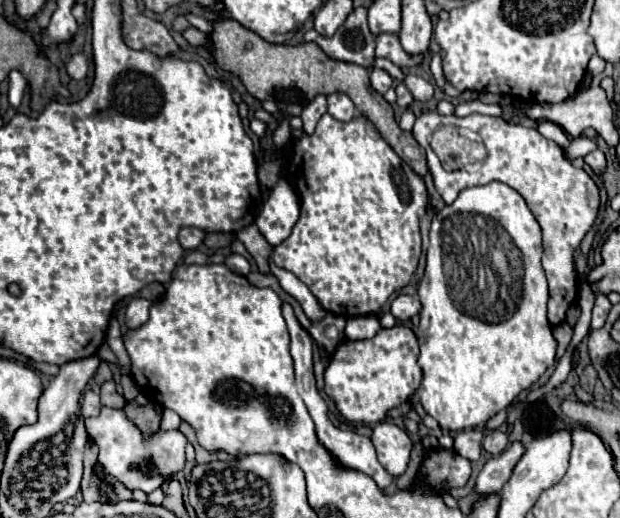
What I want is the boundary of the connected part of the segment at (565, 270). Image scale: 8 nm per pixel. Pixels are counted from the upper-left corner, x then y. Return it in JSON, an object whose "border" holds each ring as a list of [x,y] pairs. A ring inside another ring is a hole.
{"border":[[[422,113],[412,129],[414,139],[418,145],[426,151],[428,169],[432,173],[436,191],[444,199],[446,205],[450,205],[458,193],[466,187],[474,185],[486,185],[490,181],[500,181],[518,191],[532,215],[536,217],[538,225],[542,227],[542,243],[544,243],[544,257],[542,267],[546,271],[546,279],[550,285],[550,299],[548,299],[548,321],[550,325],[560,325],[564,321],[564,315],[568,307],[574,303],[578,295],[576,287],[576,269],[574,269],[574,251],[584,239],[584,235],[590,231],[598,207],[600,207],[600,193],[592,177],[584,169],[576,169],[566,157],[564,149],[558,147],[554,141],[542,137],[536,129],[524,127],[518,123],[508,123],[502,117],[488,117],[488,115],[468,115],[464,119],[450,115],[442,117],[438,113]],[[440,125],[460,125],[466,129],[476,131],[488,151],[486,161],[476,173],[448,173],[440,165],[440,159],[430,149],[428,137],[432,131],[436,131]]]}

